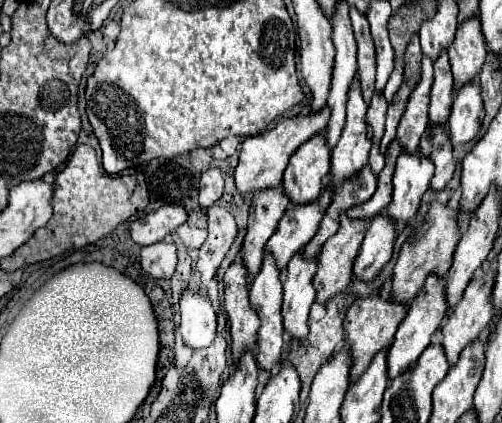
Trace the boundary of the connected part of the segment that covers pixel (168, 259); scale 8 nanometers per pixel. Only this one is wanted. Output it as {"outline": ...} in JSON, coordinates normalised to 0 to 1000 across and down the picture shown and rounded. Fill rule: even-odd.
{"outline":[[[325,567],[281,586],[281,634],[297,652],[337,662],[349,648],[349,629],[353,629],[353,586],[341,567]]]}

